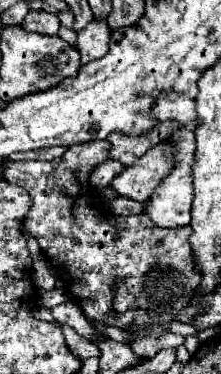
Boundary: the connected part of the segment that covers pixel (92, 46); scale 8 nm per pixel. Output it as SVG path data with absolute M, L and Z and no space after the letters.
M91 21L83 31L77 35L77 49L81 53L81 65L87 65L89 61L101 59L109 51L109 27L107 21Z

